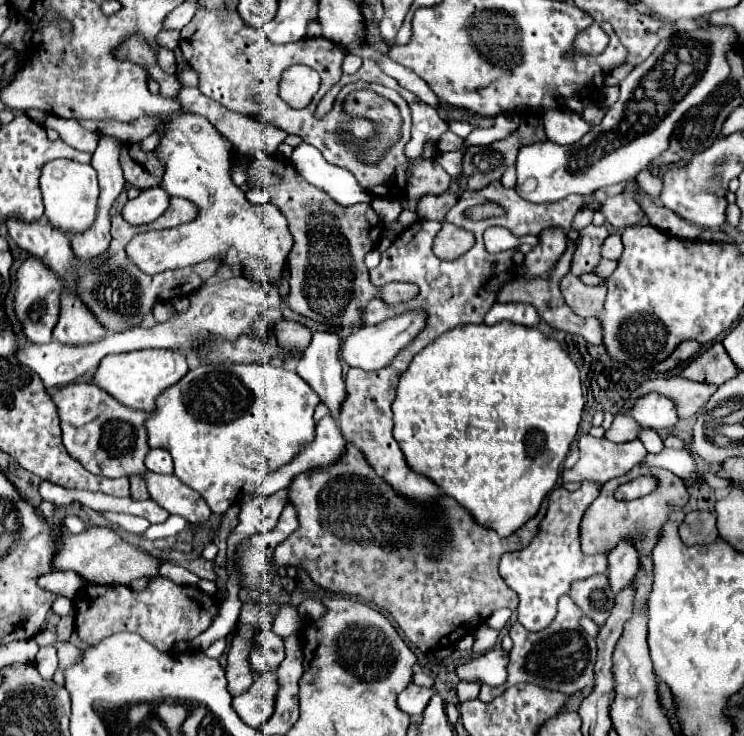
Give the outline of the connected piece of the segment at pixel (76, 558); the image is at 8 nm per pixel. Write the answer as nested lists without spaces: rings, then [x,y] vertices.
[[[95,526],[81,534],[65,534],[59,540],[59,550],[53,564],[59,570],[79,572],[97,584],[129,584],[131,580],[141,576],[157,576],[159,570],[159,560],[127,544],[107,526]]]

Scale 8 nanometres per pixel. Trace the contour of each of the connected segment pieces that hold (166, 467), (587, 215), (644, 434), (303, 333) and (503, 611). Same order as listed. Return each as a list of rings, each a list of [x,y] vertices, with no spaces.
[[[149,450],[147,458],[145,458],[145,466],[151,472],[173,474],[173,458],[167,450]]]
[[[581,210],[581,212],[575,216],[575,220],[573,220],[573,228],[583,230],[585,226],[589,226],[589,224],[591,224],[594,214],[595,212],[593,212],[593,210]]]
[[[641,430],[641,434],[639,434],[639,440],[643,442],[643,446],[647,448],[647,452],[653,452],[653,454],[657,454],[657,452],[661,452],[663,450],[663,440],[659,438],[659,434],[655,432],[655,430]]]
[[[281,318],[279,322],[275,322],[275,336],[277,336],[277,342],[283,350],[285,348],[291,348],[295,346],[297,348],[307,348],[307,344],[311,342],[311,330],[303,324],[297,324],[297,322],[291,322],[291,320],[285,320]]]
[[[499,608],[499,610],[495,610],[495,612],[487,618],[487,624],[493,626],[493,628],[497,628],[497,630],[501,630],[501,628],[507,624],[509,618],[511,618],[511,610],[509,610],[509,608]]]

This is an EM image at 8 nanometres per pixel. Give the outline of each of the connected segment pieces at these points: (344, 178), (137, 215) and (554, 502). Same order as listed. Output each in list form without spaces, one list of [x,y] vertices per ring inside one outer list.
[[[301,144],[293,150],[291,164],[313,186],[327,192],[335,202],[349,206],[357,202],[371,202],[371,192],[361,188],[355,176],[339,166],[325,162],[315,146]]]
[[[149,188],[143,190],[137,198],[129,200],[123,210],[121,216],[125,218],[125,222],[139,226],[139,224],[149,224],[153,220],[157,220],[169,206],[169,194],[161,188]]]
[[[583,482],[579,490],[567,492],[565,488],[555,488],[549,494],[547,514],[541,520],[539,532],[531,544],[519,552],[509,552],[501,556],[499,574],[505,584],[519,594],[519,622],[527,630],[543,630],[557,614],[557,600],[567,594],[571,582],[589,578],[593,574],[603,574],[607,570],[607,556],[585,556],[579,548],[579,522],[587,506],[597,498],[599,484]]]

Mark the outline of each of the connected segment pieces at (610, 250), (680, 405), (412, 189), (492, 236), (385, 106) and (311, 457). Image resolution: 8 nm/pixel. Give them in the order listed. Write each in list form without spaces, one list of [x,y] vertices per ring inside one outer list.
[[[611,234],[611,236],[605,240],[603,248],[601,248],[601,256],[603,256],[603,258],[617,260],[621,254],[623,254],[623,242],[621,242],[621,236],[619,236],[619,234]]]
[[[671,376],[671,378],[645,380],[639,390],[657,392],[671,398],[675,402],[679,418],[689,418],[707,404],[707,400],[713,396],[717,388],[713,384],[697,384],[681,376]]]
[[[409,160],[407,162],[409,178],[407,178],[407,196],[423,196],[423,194],[443,194],[451,186],[451,176],[435,162],[435,160]]]
[[[491,226],[485,230],[483,234],[483,240],[485,240],[485,248],[493,254],[497,252],[503,252],[507,248],[513,248],[513,246],[520,246],[522,244],[529,244],[535,246],[537,244],[538,237],[535,235],[527,235],[521,238],[511,236],[509,230],[505,230],[503,226]]]
[[[371,90],[353,92],[345,102],[345,112],[353,114],[353,116],[371,118],[379,124],[381,136],[367,144],[367,148],[369,148],[369,152],[365,156],[367,162],[377,162],[381,152],[399,138],[399,128],[401,128],[399,110],[395,108],[393,102],[389,102],[387,98],[381,98],[379,94],[371,92]]]
[[[323,416],[315,426],[315,438],[299,448],[299,454],[279,470],[271,472],[263,482],[263,492],[273,494],[279,488],[289,486],[293,476],[307,472],[311,468],[327,468],[339,462],[347,450],[347,442],[339,430],[339,424],[333,416]]]

